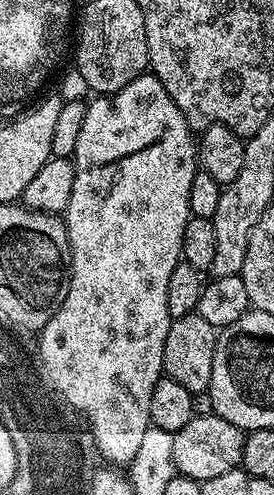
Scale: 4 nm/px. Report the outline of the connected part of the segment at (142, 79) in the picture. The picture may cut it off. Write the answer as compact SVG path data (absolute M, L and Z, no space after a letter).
M152 72L141 74L135 80L131 80L131 84L127 84L127 88L123 88L114 94L97 96L86 105L85 115L83 116L83 128L79 132L79 140L75 144L75 152L71 159L75 168L75 188L71 188L71 204L67 204L63 215L63 221L67 228L67 236L69 237L69 255L71 256L71 264L69 265L69 287L67 288L67 296L63 300L63 304L59 304L59 308L55 312L55 316L51 316L51 320L47 320L47 324L41 327L41 331L45 334L45 362L49 362L49 370L53 370L53 378L57 378L57 386L61 386L61 390L65 390L65 394L69 394L69 398L73 398L73 402L77 402L77 406L81 406L81 410L85 410L85 414L89 414L86 419L88 429L91 431L91 442L95 447L96 453L110 467L125 468L135 458L135 452L142 443L143 436L151 427L149 421L149 413L151 412L151 392L155 392L155 384L163 377L165 365L163 364L163 348L167 344L167 332L169 331L170 317L167 312L167 284L171 280L171 272L175 272L175 268L182 262L181 249L183 248L183 232L187 228L190 220L189 197L191 196L191 180L195 180L199 169L197 160L197 142L195 141L195 132L187 124L187 120L183 116L183 112L179 112L179 108L175 104L175 100L171 100L171 96L167 92L167 88L163 88L163 84L156 78Z

